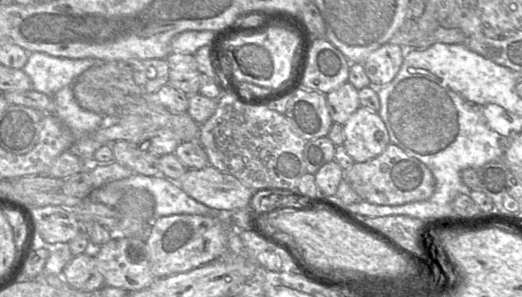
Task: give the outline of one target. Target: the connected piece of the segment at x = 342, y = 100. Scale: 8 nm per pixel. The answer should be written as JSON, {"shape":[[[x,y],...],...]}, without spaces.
{"shape":[[[347,81],[326,94],[328,111],[333,122],[343,125],[361,106],[358,91]]]}

